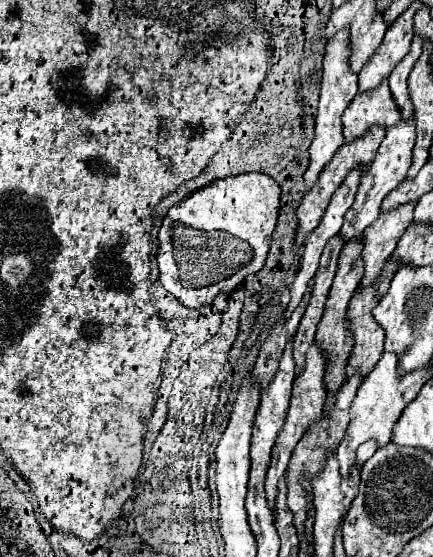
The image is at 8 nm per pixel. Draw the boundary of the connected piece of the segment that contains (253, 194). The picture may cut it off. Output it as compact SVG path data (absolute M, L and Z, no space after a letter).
M261 172L221 178L189 194L185 200L175 204L163 218L163 226L159 230L161 260L169 256L169 228L173 228L173 224L189 224L189 228L201 228L201 232L229 232L229 236L237 236L237 240L245 240L245 244L253 248L253 260L249 260L249 264L245 264L245 268L241 268L241 272L233 276L233 284L239 286L249 274L255 274L265 266L271 234L279 216L279 194L279 184L271 176Z

